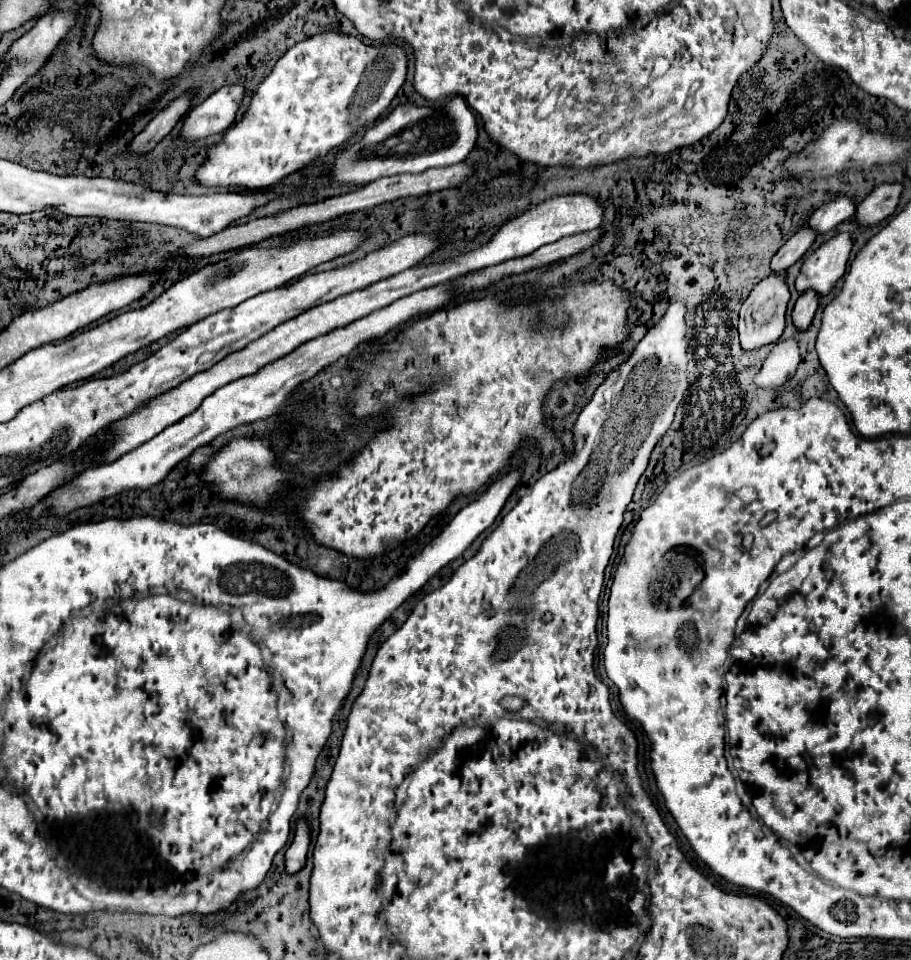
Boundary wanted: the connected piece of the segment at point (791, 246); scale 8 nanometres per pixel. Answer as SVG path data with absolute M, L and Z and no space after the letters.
M806 223L802 225L780 249L778 253L772 257L772 269L782 273L786 271L792 263L796 263L808 249L810 245L814 243L816 239L816 231L812 231L812 227Z

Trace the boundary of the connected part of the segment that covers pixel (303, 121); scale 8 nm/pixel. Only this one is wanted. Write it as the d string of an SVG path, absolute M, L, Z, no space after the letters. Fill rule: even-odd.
M330 31L318 33L306 41L296 43L274 65L272 73L258 87L252 103L240 123L230 127L220 143L216 143L206 161L196 171L198 183L206 187L272 187L286 175L300 171L314 157L336 151L360 127L374 123L396 97L408 73L406 49L396 43L366 45L356 35Z

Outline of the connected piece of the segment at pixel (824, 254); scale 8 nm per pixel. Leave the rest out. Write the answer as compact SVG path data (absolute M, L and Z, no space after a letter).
M846 231L824 241L810 257L804 259L804 265L796 279L798 293L806 289L814 289L820 297L830 293L834 283L846 271L850 251L852 251L852 235Z

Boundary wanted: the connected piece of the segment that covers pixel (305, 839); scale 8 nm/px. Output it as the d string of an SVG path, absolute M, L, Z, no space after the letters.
M300 817L296 821L296 833L294 833L292 845L286 851L286 871L288 873L296 873L304 867L308 847L310 847L310 823L306 821L306 817Z

